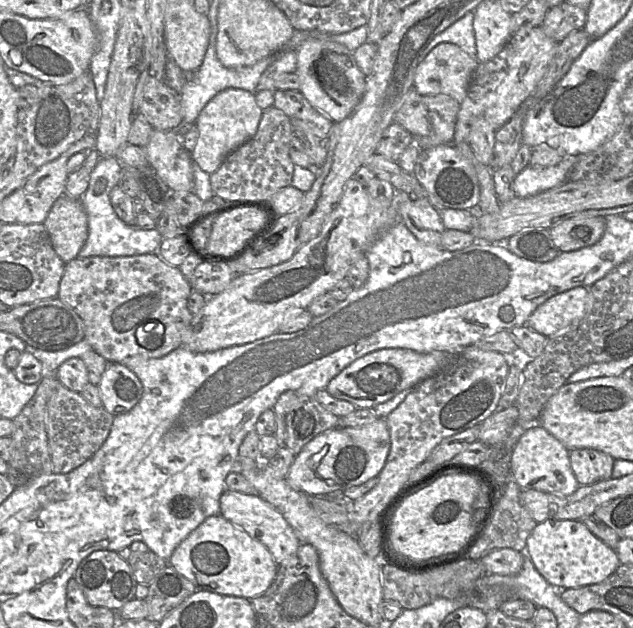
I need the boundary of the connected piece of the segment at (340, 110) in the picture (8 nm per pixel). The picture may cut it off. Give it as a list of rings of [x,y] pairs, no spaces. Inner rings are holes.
[[[308,39],[296,50],[299,91],[310,104],[334,123],[347,118],[361,101],[366,89],[366,75],[357,66],[353,52],[342,44]]]

